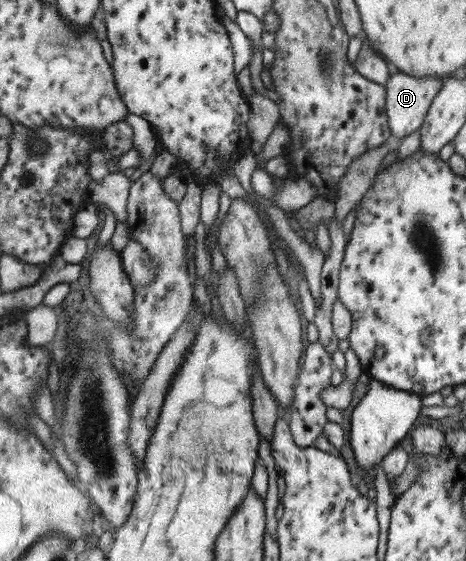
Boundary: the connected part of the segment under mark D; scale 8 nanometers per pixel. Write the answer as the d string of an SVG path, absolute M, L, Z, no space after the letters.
M394 69L391 70L389 78L384 85L385 92L385 117L389 127L390 140L393 143L406 138L409 134L416 132L425 119L431 101L441 89L443 78L422 77L414 78Z

